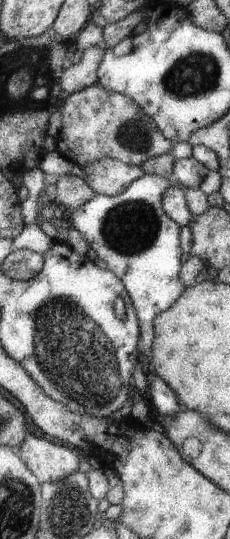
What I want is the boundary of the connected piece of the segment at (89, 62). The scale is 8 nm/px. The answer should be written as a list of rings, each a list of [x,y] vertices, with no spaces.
[[[104,43],[88,46],[80,54],[82,56],[78,63],[63,70],[63,75],[60,76],[59,81],[60,90],[73,94],[92,86],[92,84],[97,84],[98,66],[102,62],[102,56],[104,56],[106,49]]]

